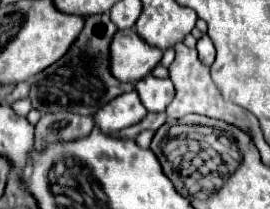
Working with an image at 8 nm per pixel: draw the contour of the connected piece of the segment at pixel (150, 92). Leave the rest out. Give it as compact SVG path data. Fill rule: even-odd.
M151 74L139 80L135 84L135 90L149 112L165 112L165 108L175 96L175 88L169 78L155 78Z

